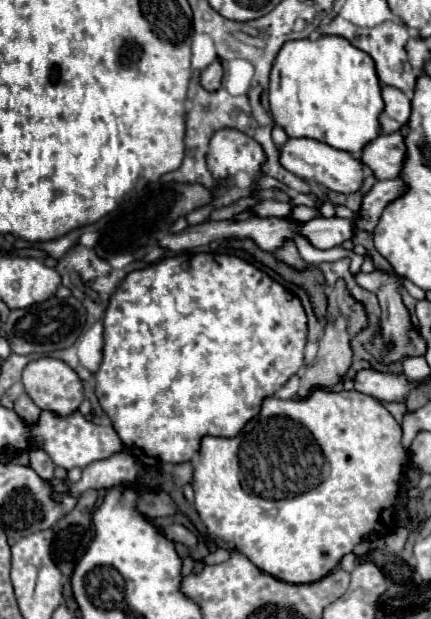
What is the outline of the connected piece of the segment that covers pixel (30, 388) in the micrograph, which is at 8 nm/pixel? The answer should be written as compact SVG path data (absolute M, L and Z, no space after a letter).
M56 358L32 360L22 372L22 384L26 388L26 394L34 400L34 404L40 410L54 412L60 418L66 418L66 416L74 414L84 400L84 386L82 386L80 376L66 362L56 360Z

